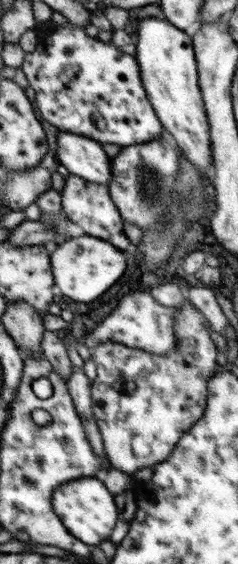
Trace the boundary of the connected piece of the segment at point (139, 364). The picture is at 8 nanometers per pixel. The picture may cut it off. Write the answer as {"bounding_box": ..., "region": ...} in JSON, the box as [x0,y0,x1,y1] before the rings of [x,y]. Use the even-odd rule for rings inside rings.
{"bounding_box":[90,306,218,476],"region":[[[193,306],[175,309],[177,312],[174,313],[174,334],[178,344],[165,355],[155,355],[111,342],[96,345],[91,349],[91,358],[96,365],[96,378],[90,385],[92,410],[101,432],[104,452],[113,468],[130,476],[138,469],[153,469],[154,465],[167,460],[183,433],[189,431],[192,425],[203,417],[209,401],[207,384],[215,375],[213,369],[218,365],[215,362],[218,350],[209,334],[210,325],[205,316]]]}

